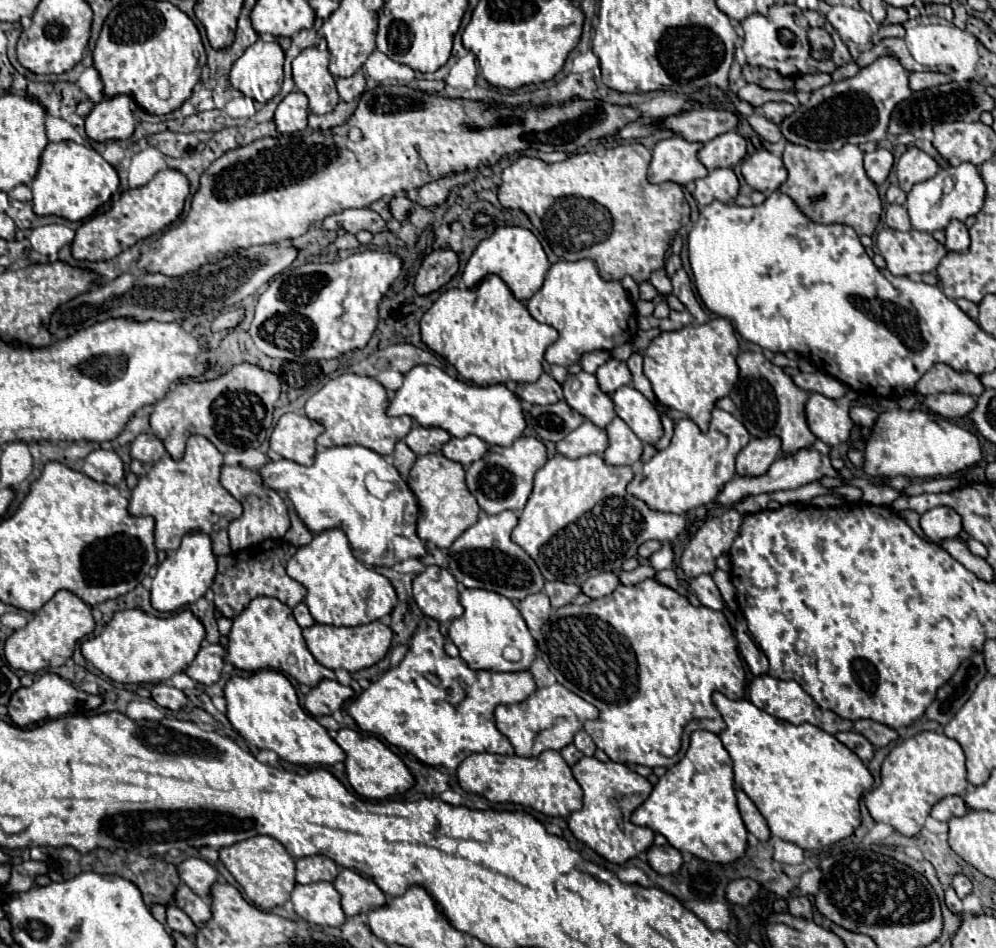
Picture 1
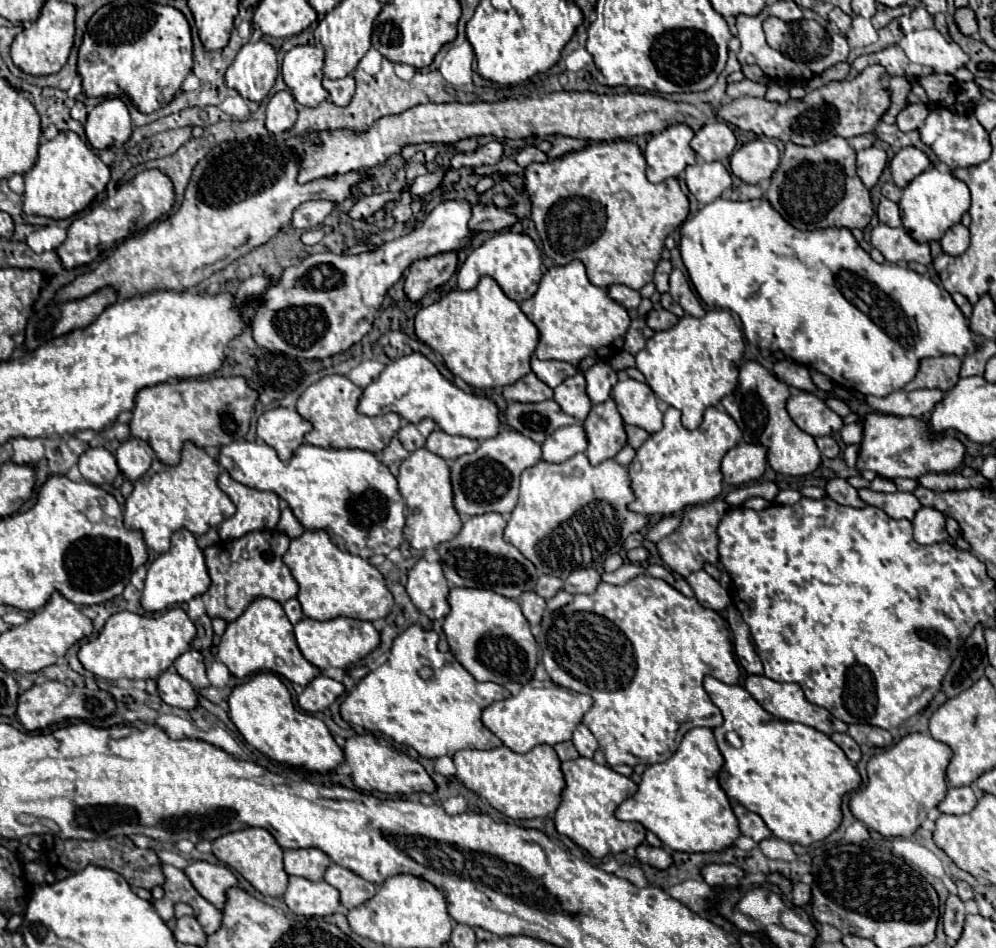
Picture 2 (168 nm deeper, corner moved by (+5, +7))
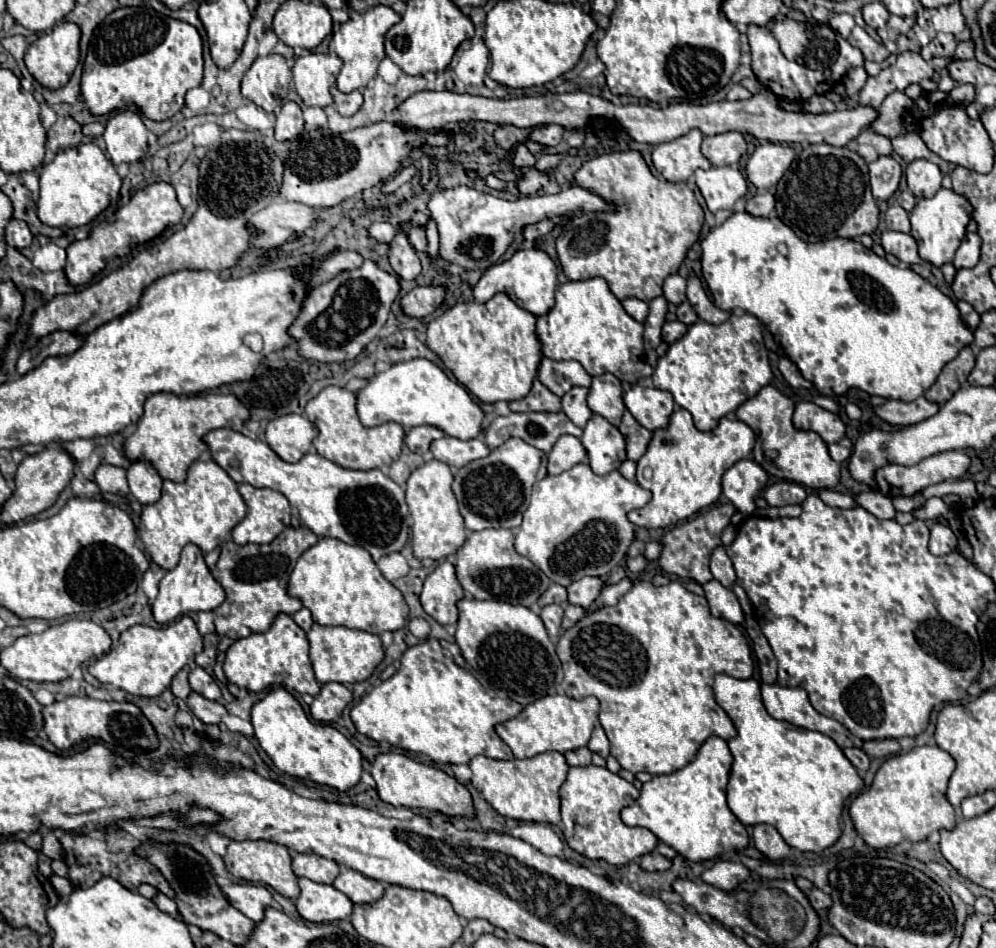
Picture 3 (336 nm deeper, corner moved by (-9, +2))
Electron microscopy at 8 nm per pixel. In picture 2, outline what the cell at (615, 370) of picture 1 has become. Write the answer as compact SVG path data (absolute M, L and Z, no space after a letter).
M600 361L594 367L590 367L588 371L584 371L584 377L586 377L588 399L594 405L604 403L610 397L610 389L618 381L618 373L604 361Z

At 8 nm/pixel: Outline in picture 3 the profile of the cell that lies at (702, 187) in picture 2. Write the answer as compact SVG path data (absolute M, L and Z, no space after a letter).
M712 166L710 170L696 170L696 184L710 212L732 210L734 202L748 190L748 182L742 172L732 166Z

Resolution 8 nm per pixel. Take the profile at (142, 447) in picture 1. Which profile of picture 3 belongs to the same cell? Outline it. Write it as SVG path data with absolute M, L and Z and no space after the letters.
M136 460L128 468L128 486L130 486L130 494L140 504L150 504L160 498L162 476L150 462Z

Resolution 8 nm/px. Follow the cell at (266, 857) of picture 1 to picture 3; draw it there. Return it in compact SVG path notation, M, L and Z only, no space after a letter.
M232 840L228 844L228 852L224 856L226 868L230 874L234 874L236 878L248 880L248 882L260 882L260 884L268 884L272 886L278 894L282 894L284 898L294 900L300 890L298 890L298 878L292 872L292 858L286 846L270 842L270 840L244 840L244 842L236 842Z

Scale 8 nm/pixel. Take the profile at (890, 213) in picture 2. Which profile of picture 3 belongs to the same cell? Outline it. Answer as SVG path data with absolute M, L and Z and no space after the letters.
M892 204L886 210L886 224L890 230L896 232L910 232L910 220L908 220L908 212L900 206L900 204Z

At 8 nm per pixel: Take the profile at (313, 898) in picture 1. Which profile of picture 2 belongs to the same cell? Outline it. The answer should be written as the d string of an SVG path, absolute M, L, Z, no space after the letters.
M290 875L284 903L296 915L326 917L340 909L340 893L326 881L310 881Z

